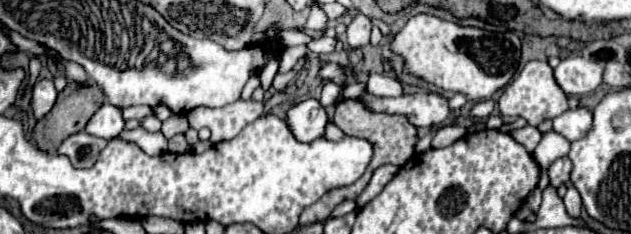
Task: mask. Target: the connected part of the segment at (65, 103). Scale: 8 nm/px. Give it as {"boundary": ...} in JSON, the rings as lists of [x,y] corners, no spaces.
{"boundary":[[[69,82],[69,84],[65,86],[65,90],[59,92],[59,98],[57,98],[53,110],[51,110],[45,118],[41,118],[41,120],[37,122],[37,126],[35,126],[35,130],[33,130],[33,136],[35,136],[37,144],[39,144],[43,150],[55,152],[55,150],[59,148],[59,144],[61,144],[67,136],[85,130],[89,118],[101,108],[103,102],[105,102],[105,94],[101,94],[101,88],[99,88],[99,86],[87,84],[87,88],[85,88],[85,86],[77,84],[77,82]]]}

